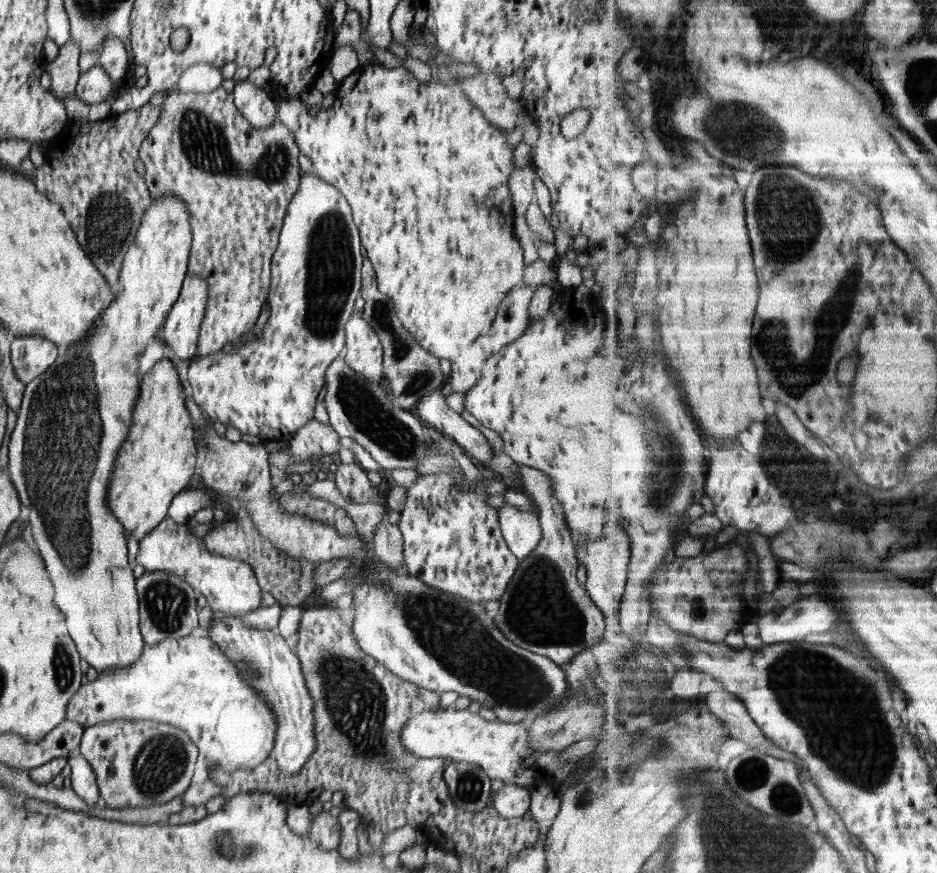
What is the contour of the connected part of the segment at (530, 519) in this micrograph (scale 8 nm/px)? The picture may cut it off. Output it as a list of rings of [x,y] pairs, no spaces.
[[[506,504],[497,509],[501,533],[521,562],[536,548],[541,539],[541,526],[536,511],[520,510]]]

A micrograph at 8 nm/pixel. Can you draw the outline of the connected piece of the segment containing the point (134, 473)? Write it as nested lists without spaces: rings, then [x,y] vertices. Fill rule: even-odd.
[[[164,357],[141,376],[140,396],[137,396],[137,403],[133,408],[132,422],[129,435],[116,457],[117,465],[111,476],[107,499],[113,515],[124,525],[127,540],[140,540],[167,517],[172,499],[186,489],[196,470],[196,432],[186,407],[178,368],[170,359]]]

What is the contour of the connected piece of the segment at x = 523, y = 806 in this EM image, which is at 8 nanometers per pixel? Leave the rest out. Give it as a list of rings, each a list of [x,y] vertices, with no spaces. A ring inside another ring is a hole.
[[[509,783],[494,794],[494,808],[498,814],[506,818],[518,818],[526,815],[529,812],[531,805],[530,792],[528,788]]]

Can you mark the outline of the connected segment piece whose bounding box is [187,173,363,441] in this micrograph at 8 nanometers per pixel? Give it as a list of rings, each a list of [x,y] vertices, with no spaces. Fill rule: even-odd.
[[[312,173],[302,175],[298,191],[292,196],[292,201],[286,210],[283,225],[280,231],[280,242],[278,250],[272,258],[272,284],[270,284],[270,318],[266,322],[262,338],[251,339],[247,337],[242,343],[230,346],[228,349],[214,354],[195,355],[191,359],[188,367],[188,384],[192,388],[192,398],[204,412],[210,422],[222,422],[225,426],[234,426],[243,436],[252,435],[261,440],[284,440],[289,441],[295,432],[302,428],[309,420],[314,418],[314,408],[316,408],[316,398],[320,396],[320,390],[325,384],[325,372],[332,361],[342,352],[345,346],[345,324],[353,316],[354,301],[361,291],[361,270],[363,267],[362,246],[357,224],[353,219],[351,207],[344,195],[340,194],[332,184],[320,180]]]

